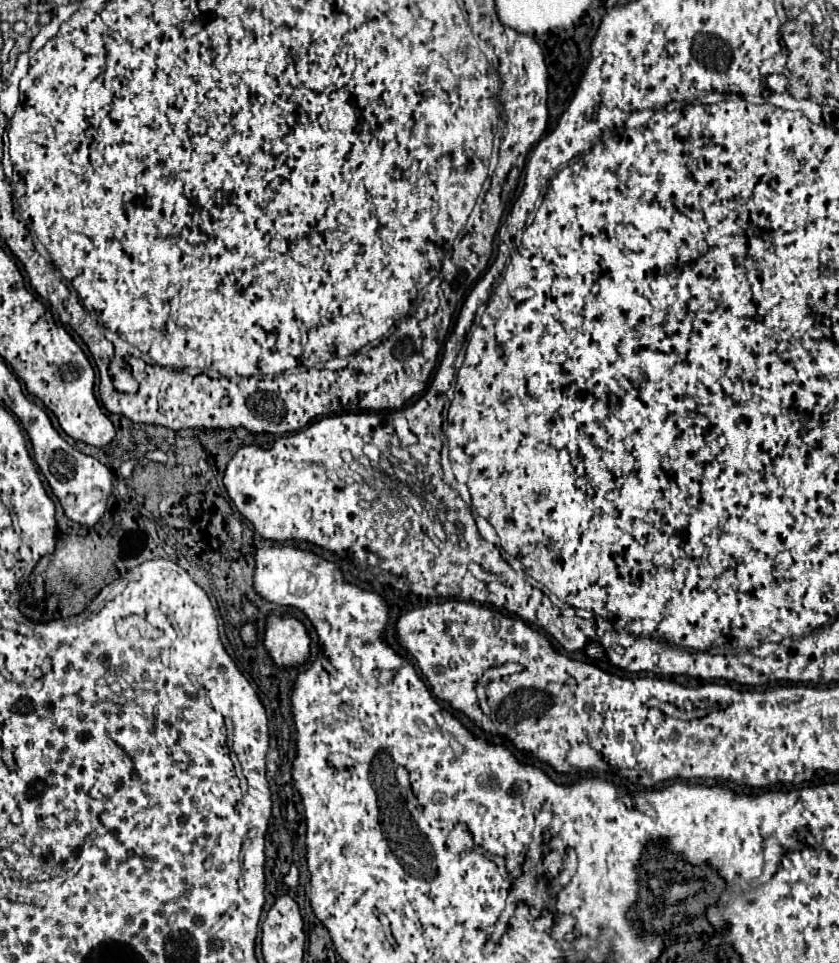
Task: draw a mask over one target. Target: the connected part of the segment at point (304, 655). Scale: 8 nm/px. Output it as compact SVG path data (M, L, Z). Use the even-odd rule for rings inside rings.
M267 616L265 648L277 666L297 666L309 658L309 634L293 616Z

